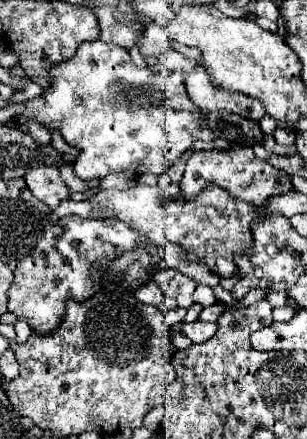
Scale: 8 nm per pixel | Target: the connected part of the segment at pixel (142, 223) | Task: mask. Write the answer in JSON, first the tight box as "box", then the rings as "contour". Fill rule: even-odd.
{"box":[51,185,257,277],"contour":[[[135,185],[131,189],[125,189],[125,191],[101,191],[99,195],[95,195],[93,199],[89,201],[81,201],[81,203],[75,203],[75,201],[63,201],[53,213],[51,217],[55,217],[55,221],[67,217],[67,215],[79,215],[79,217],[95,217],[99,219],[97,215],[97,207],[109,207],[113,209],[117,215],[117,219],[125,221],[131,229],[143,233],[147,237],[147,243],[151,245],[167,245],[167,243],[177,243],[181,245],[183,249],[189,251],[189,259],[191,261],[203,261],[213,273],[219,273],[219,277],[231,277],[233,271],[235,271],[235,261],[233,261],[233,253],[243,253],[247,249],[247,245],[251,245],[251,221],[255,221],[257,211],[253,209],[253,205],[245,203],[245,201],[237,201],[235,197],[231,197],[225,189],[217,187],[217,185],[207,185],[199,197],[191,199],[191,201],[181,201],[181,199],[169,199],[163,195],[163,189],[161,187],[149,187],[149,185]]]}

